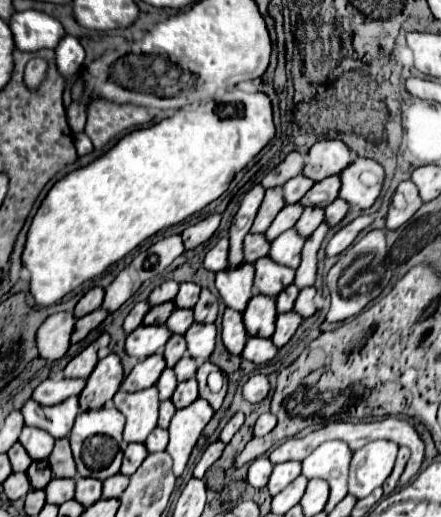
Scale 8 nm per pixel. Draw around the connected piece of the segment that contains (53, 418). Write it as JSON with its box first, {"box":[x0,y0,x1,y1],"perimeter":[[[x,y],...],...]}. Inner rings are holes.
{"box":[21,397,79,439],"perimeter":[[[69,397],[61,405],[51,405],[51,407],[37,405],[37,401],[27,399],[21,407],[21,415],[25,419],[25,425],[45,429],[55,439],[69,435],[77,413],[79,413],[77,397]]]}

